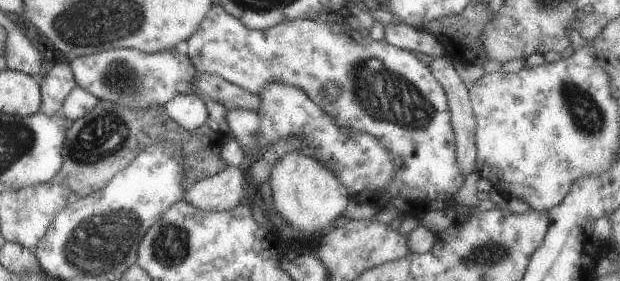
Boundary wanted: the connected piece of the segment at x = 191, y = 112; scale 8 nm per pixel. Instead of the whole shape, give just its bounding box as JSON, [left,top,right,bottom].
[164,94,208,130]

